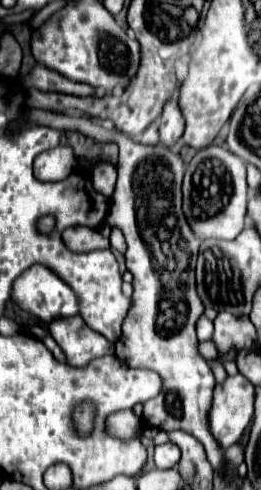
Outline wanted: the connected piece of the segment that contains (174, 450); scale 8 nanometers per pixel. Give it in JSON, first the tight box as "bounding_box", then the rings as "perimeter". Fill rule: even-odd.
{"bounding_box":[154,442,180,468],"perimeter":[[[172,442],[156,446],[154,450],[154,464],[156,468],[174,468],[180,460],[180,448]]]}

